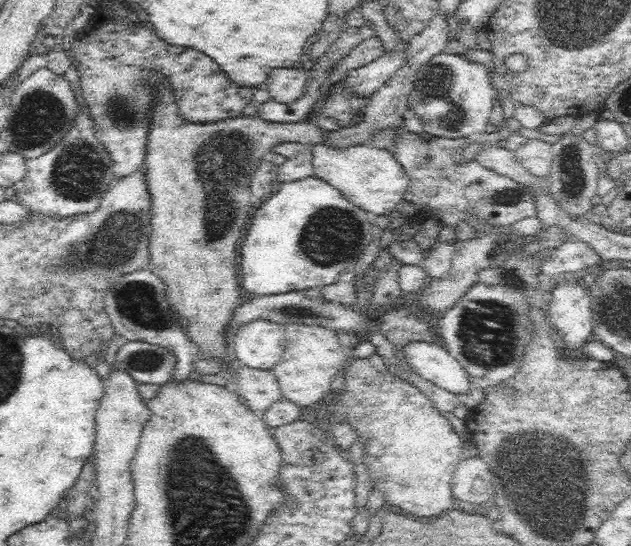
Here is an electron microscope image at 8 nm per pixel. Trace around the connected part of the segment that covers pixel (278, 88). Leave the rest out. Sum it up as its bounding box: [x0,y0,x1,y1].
[265,65,308,104]

